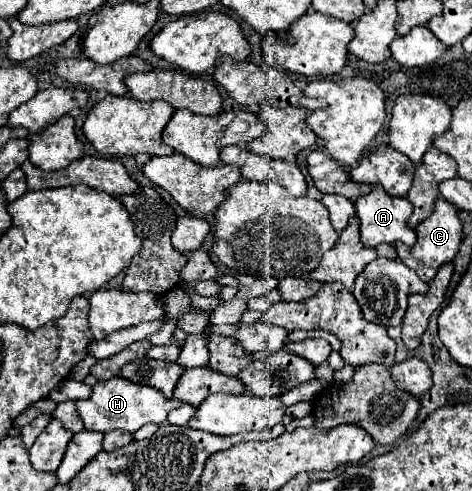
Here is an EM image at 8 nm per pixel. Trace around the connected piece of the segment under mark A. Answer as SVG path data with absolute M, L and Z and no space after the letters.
M374 186L370 194L364 194L356 198L356 216L360 218L360 234L362 234L362 244L366 248L374 248L382 242L394 244L394 242L404 242L412 246L416 242L416 232L408 226L408 218L412 216L414 206L408 202L408 198L398 198L398 196L388 196L380 186Z

